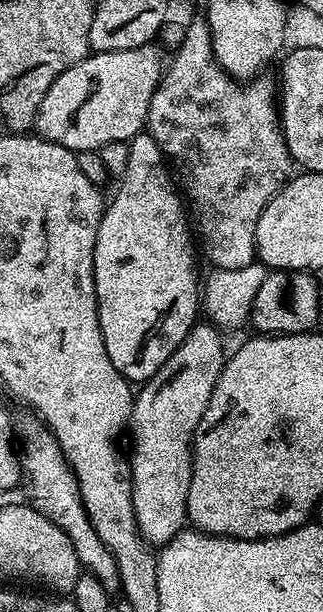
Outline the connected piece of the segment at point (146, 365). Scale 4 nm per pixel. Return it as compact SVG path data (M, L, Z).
M146 132L136 134L127 143L127 147L129 168L121 175L120 182L123 183L120 184L115 199L106 203L103 219L99 222L93 268L105 352L109 352L113 368L117 368L117 372L121 372L128 382L142 384L158 372L161 364L169 360L169 356L173 356L191 327L196 325L201 314L201 274L199 278L195 271L197 246L185 213L185 202L173 181L162 148Z

